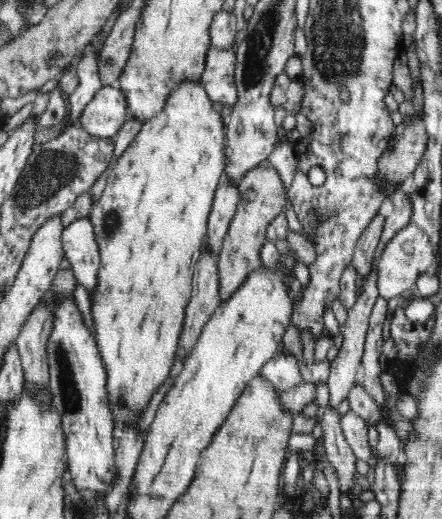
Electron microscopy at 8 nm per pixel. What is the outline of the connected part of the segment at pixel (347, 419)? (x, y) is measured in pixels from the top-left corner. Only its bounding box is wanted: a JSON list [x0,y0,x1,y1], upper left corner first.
[340,409,372,463]

